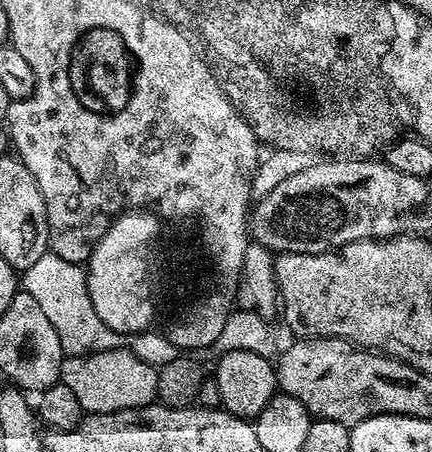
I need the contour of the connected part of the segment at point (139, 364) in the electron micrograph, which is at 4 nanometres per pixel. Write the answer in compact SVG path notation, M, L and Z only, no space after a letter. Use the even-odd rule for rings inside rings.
M126 347L106 349L100 353L88 353L81 357L64 356L59 369L62 384L77 395L84 414L117 413L123 409L135 409L156 400L158 375L156 366L144 361L138 352L130 353Z

